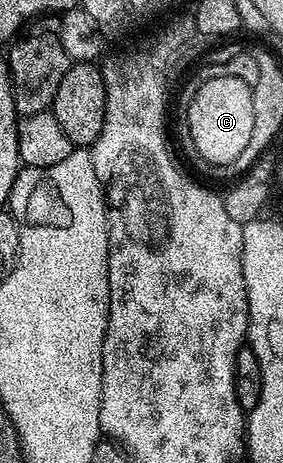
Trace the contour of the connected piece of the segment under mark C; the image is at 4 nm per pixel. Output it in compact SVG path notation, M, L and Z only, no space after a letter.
M238 78L210 79L199 87L186 108L186 114L186 132L193 139L194 147L202 159L212 165L234 163L246 143L250 143L250 131L254 131L252 87Z

